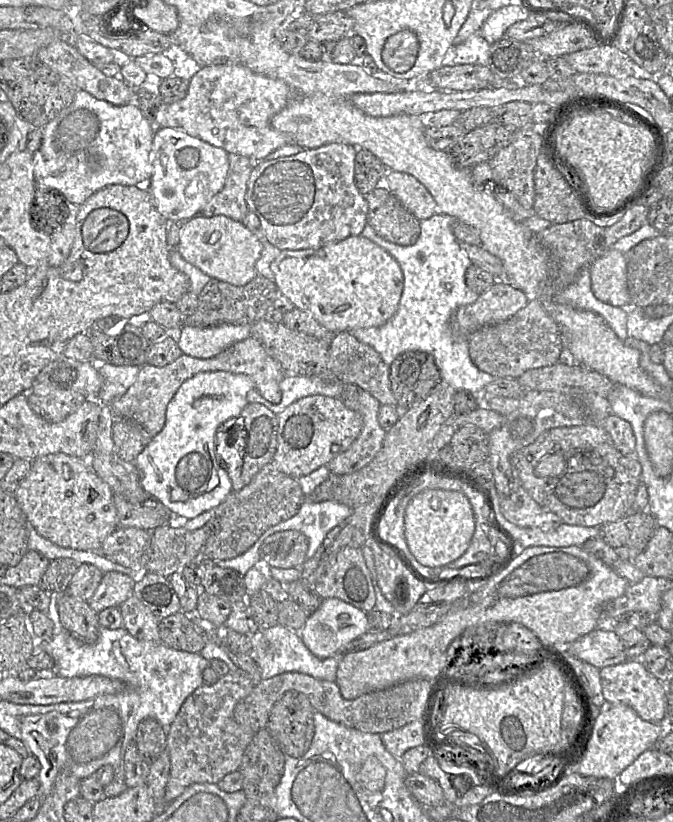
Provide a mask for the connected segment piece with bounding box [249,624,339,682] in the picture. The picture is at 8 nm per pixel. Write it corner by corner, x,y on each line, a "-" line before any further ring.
279,624
266,630
258,630
252,635
252,648
249,656
258,666
261,680
285,672
299,672
319,680
335,682
339,664
339,656
321,659
313,655
303,643
299,632
289,630

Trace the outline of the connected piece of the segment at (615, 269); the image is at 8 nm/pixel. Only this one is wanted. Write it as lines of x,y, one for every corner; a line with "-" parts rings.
609,250
590,265
591,289
603,303
620,308
630,308
627,286
627,264
624,254

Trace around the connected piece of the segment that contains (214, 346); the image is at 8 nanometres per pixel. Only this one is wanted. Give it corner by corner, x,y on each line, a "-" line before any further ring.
222,323
215,326
183,325
176,333
182,354
208,359
251,336
250,325

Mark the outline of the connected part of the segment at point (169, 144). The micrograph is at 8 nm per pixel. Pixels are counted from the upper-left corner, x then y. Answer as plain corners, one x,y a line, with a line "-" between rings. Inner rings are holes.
156,128
152,147
153,175
150,182
150,193
158,211
172,221
186,221
201,213
208,201
222,190
229,169
229,153
213,146
186,132
170,128
-
191,147
197,157
188,167
181,167
177,160
177,152

